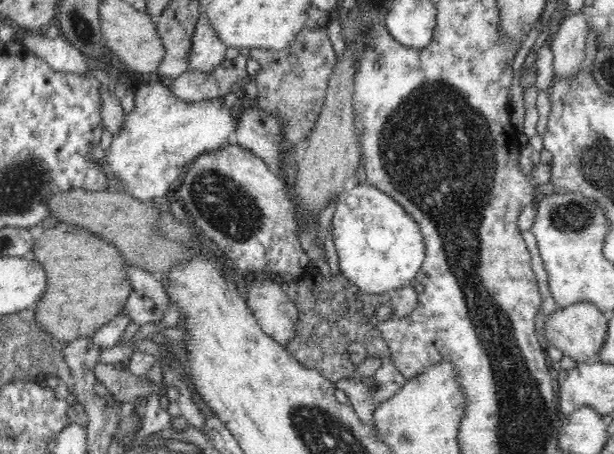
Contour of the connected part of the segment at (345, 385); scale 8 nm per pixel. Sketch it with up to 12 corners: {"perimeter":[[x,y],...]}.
{"perimeter":[[354,378],[340,379],[336,388],[348,396],[362,421],[373,427],[377,407],[370,388]]}

